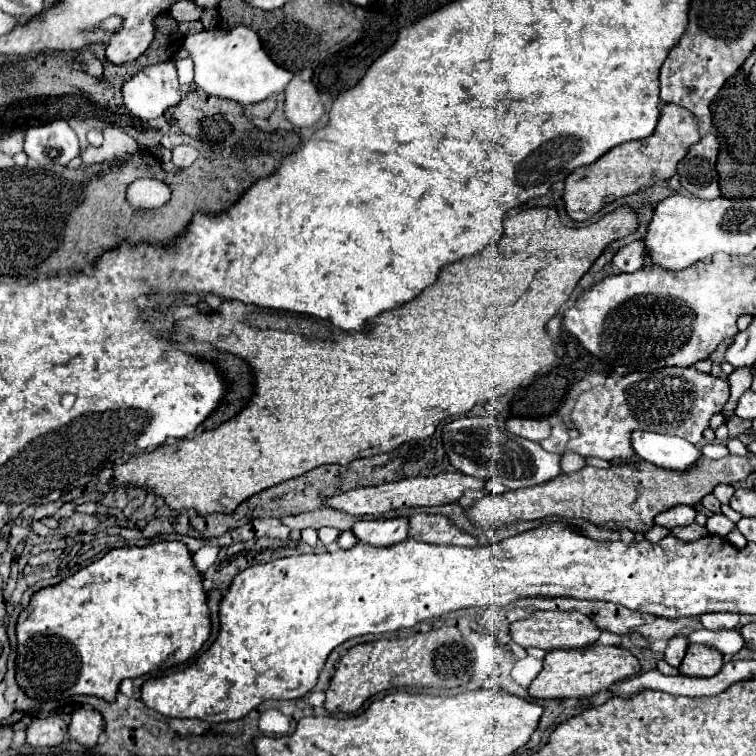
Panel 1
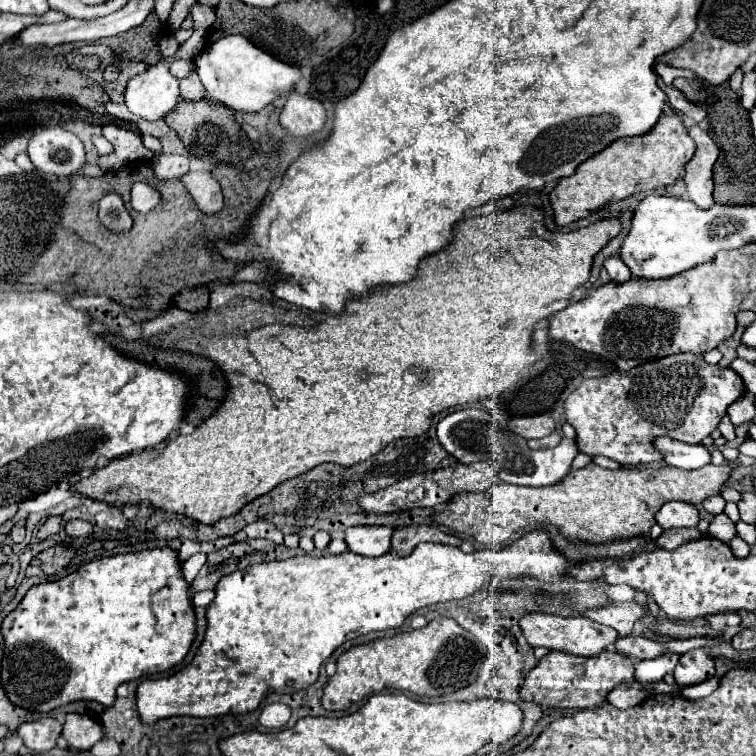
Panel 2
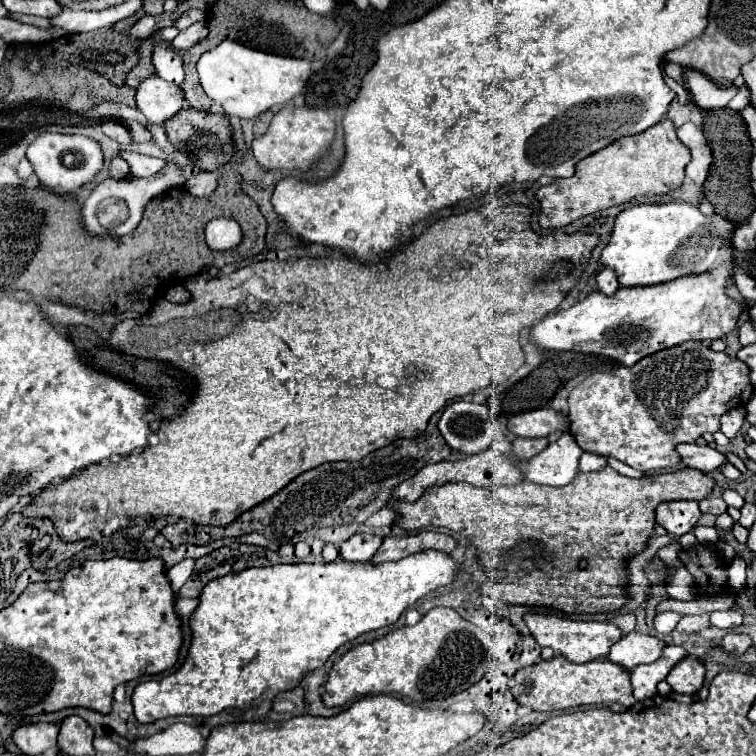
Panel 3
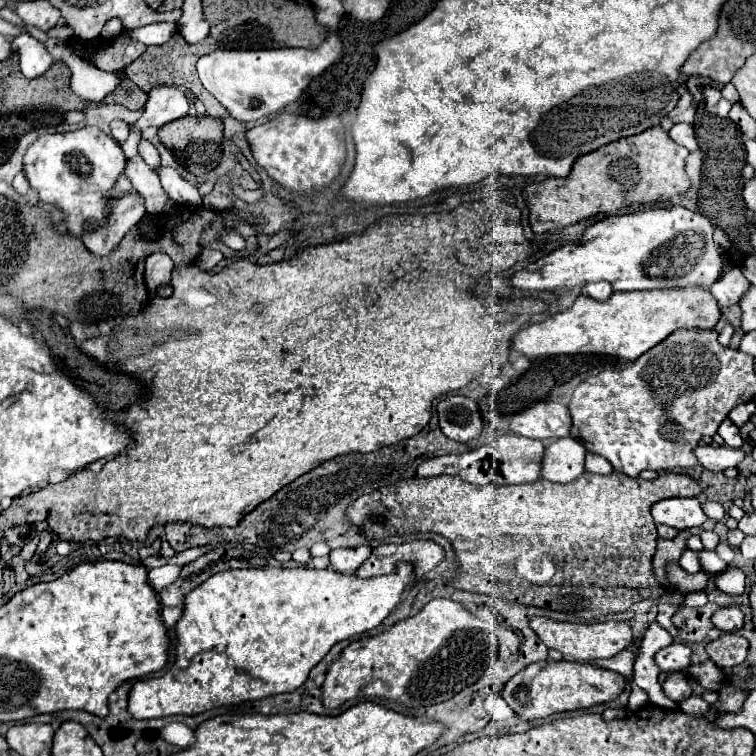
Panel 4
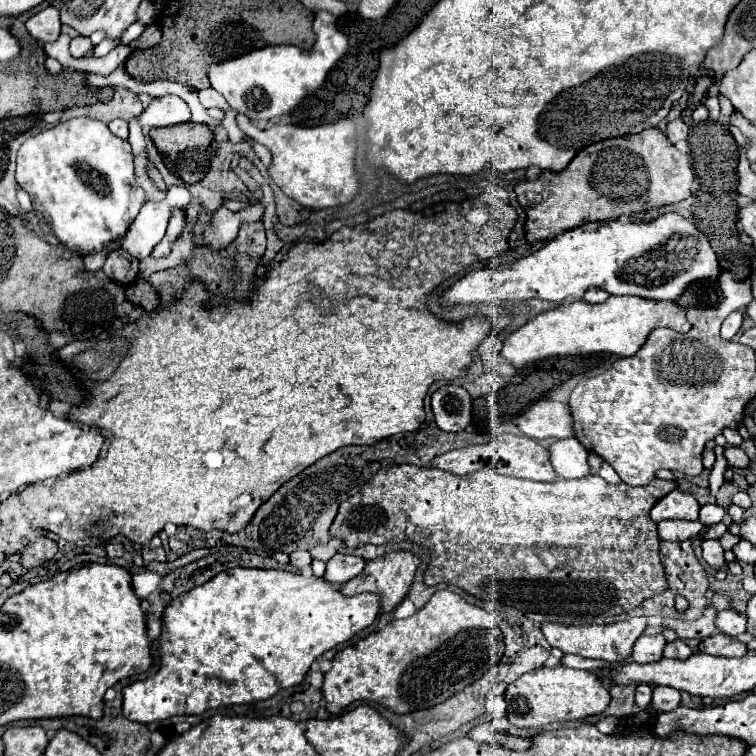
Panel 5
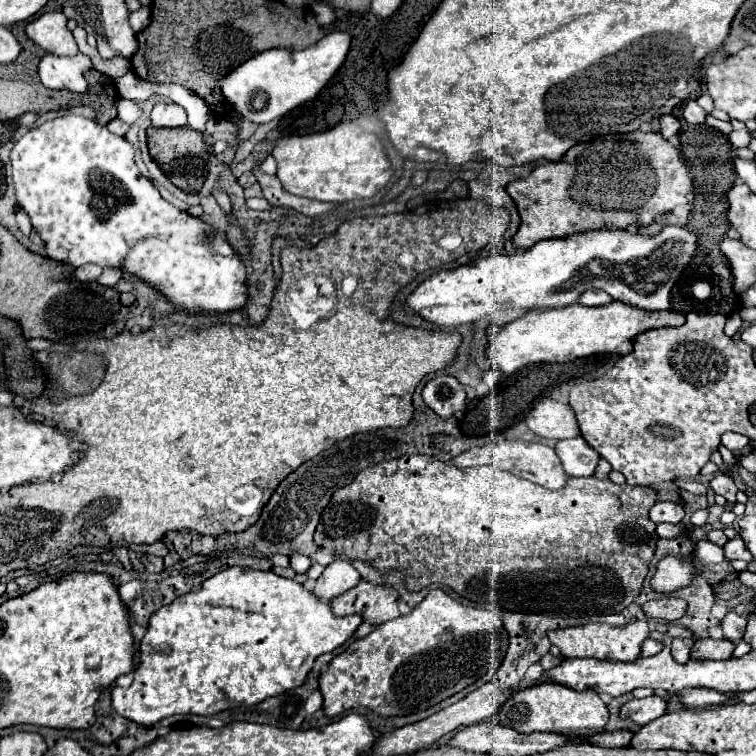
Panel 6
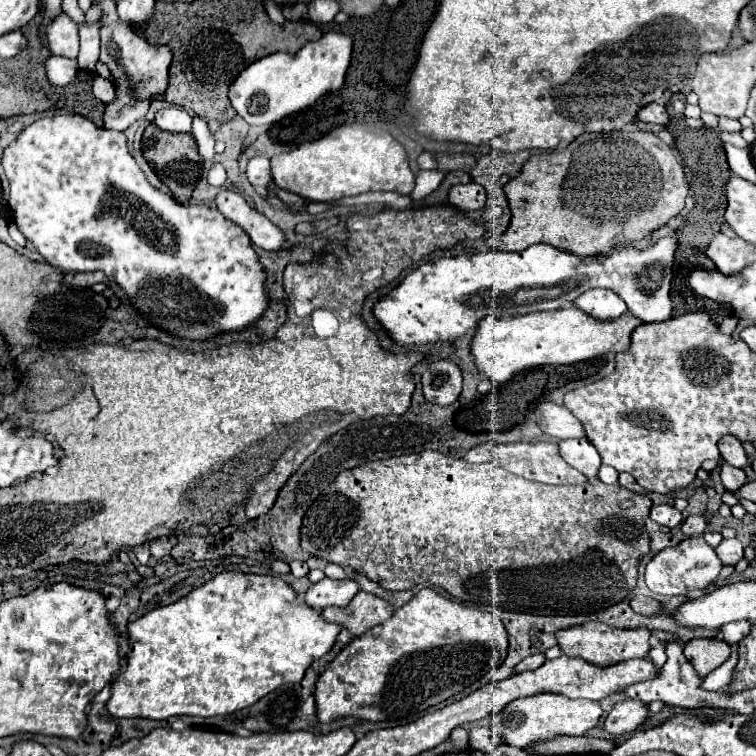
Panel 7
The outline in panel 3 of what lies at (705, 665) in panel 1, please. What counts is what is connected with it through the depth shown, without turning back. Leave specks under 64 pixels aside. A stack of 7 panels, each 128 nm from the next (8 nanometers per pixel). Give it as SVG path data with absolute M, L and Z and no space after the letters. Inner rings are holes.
M686 656L686 660L672 668L666 682L678 694L696 694L702 688L704 678L706 678L704 664L692 656Z

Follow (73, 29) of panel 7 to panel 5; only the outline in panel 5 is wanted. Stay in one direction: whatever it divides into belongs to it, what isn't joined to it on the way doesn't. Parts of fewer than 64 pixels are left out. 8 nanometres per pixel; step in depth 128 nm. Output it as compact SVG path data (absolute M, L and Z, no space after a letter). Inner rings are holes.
M52 6L32 14L26 20L26 30L30 32L32 38L40 42L52 42L60 34L60 12ZM78 36L72 39L69 46L69 51L74 58L82 58L88 50L92 48L92 42L89 37Z

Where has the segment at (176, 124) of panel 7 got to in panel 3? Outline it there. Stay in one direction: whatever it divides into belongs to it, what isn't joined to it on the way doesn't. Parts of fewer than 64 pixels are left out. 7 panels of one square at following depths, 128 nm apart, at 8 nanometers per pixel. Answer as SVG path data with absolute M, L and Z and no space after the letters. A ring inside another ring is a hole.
M150 76L136 88L136 106L148 118L150 124L164 124L184 106L184 94L180 86ZM115 158L110 163L110 175L114 179L124 179L128 174L129 166L122 158Z

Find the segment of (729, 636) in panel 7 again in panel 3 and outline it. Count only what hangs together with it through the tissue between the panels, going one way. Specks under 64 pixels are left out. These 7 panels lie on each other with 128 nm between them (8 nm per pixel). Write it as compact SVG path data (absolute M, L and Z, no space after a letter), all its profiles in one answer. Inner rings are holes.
M736 610L714 612L714 614L710 614L710 624L716 628L736 628L742 624L742 616Z

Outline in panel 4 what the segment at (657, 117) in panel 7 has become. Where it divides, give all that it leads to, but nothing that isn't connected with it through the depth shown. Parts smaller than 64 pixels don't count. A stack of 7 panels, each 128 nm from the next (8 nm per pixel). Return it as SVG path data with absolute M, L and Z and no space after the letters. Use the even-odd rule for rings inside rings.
M676 124L668 134L676 144L680 144L680 146L684 146L688 150L698 150L700 148L698 142L696 142L694 124Z

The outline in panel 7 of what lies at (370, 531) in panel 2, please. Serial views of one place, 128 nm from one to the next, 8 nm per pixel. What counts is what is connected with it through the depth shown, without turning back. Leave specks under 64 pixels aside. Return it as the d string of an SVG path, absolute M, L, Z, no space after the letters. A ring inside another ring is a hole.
M322 578L320 582L312 584L306 590L306 604L312 608L326 608L326 606L346 606L354 594L360 590L358 582L352 578L346 580L334 580L334 578Z

